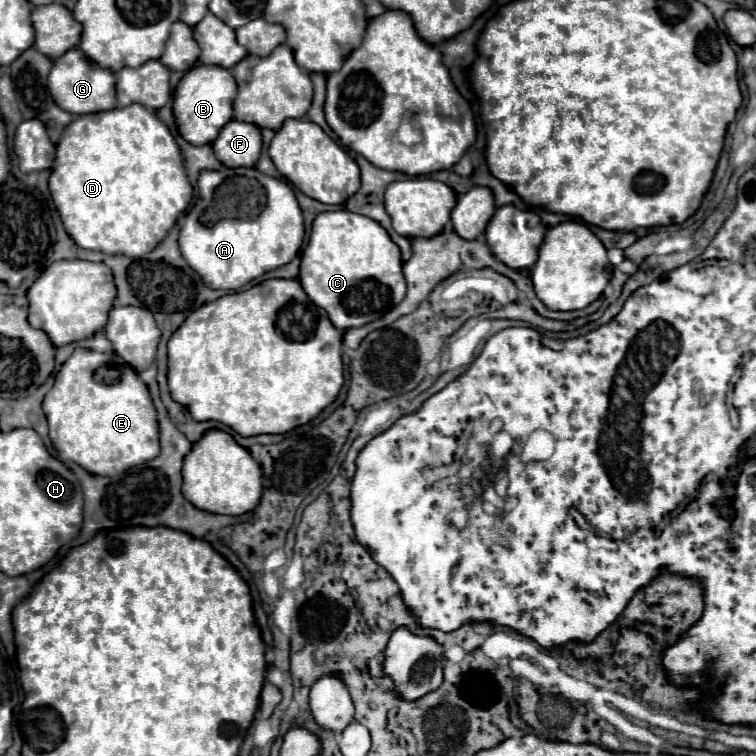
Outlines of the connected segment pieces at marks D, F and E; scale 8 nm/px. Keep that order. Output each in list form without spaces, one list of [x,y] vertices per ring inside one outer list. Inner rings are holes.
[[[139,103],[77,117],[57,143],[49,191],[65,231],[79,247],[109,255],[121,253],[133,259],[141,259],[153,251],[153,247],[157,247],[175,225],[177,217],[187,211],[193,199],[193,187],[183,171],[183,157],[175,139],[165,123]]]
[[[231,119],[211,147],[225,167],[253,167],[261,155],[261,131],[257,125]]]
[[[77,347],[55,375],[53,389],[43,399],[43,411],[49,423],[49,437],[59,451],[61,461],[73,461],[93,475],[119,475],[129,467],[141,465],[159,455],[157,411],[151,403],[147,385],[115,353],[95,353]]]

